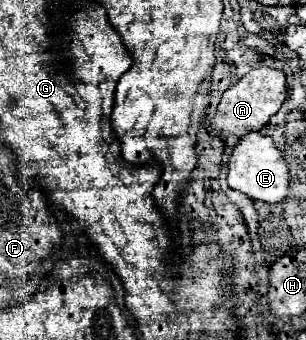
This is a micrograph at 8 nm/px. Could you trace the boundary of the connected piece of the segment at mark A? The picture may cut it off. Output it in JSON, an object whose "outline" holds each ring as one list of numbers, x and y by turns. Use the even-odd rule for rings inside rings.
{"outline":[[258,66,254,70,250,70,242,80,238,80,230,90,224,92,220,104,218,104,218,112,208,128,208,132,212,136,218,138,240,138,248,132,256,132,262,130,270,116,274,116,280,106,284,104,288,96,288,86,286,86,286,76,282,70,274,70,274,68,266,68,266,66]]}

